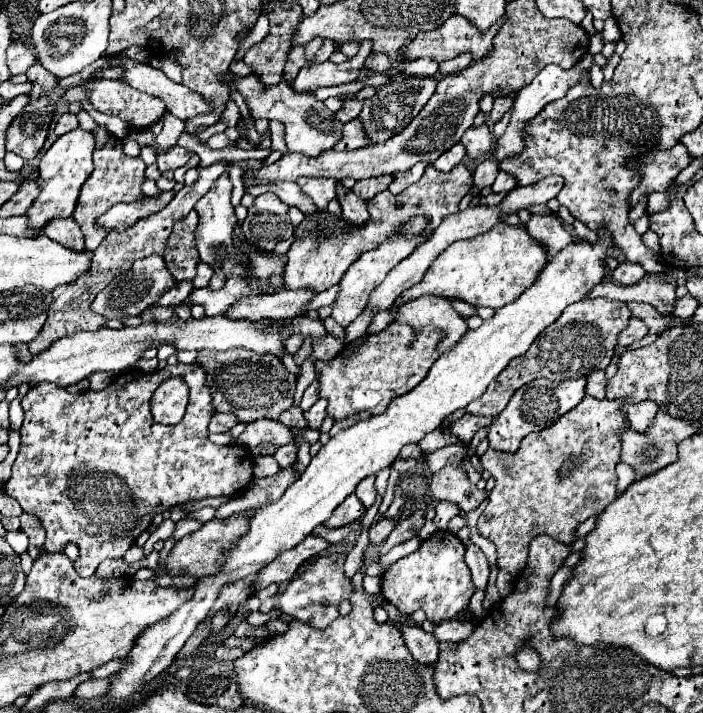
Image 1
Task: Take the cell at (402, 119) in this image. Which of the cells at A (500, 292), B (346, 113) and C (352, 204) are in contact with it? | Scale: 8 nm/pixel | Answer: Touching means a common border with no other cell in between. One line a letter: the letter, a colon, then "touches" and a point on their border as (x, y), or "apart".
A: apart
B: touches (361, 109)
C: apart

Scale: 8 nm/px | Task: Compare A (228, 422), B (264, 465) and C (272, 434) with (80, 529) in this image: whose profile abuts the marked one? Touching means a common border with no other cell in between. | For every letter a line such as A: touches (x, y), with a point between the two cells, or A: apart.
A: touches (209, 422)
B: touches (252, 467)
C: touches (243, 446)

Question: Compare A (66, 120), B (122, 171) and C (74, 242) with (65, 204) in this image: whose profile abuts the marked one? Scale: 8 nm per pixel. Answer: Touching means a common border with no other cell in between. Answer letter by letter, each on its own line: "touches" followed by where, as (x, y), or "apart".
A: touches (69, 131)
B: touches (83, 183)
C: touches (54, 220)

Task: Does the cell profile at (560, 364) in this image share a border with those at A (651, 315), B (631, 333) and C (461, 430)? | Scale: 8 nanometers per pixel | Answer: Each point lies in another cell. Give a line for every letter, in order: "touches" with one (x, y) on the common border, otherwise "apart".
A: touches (628, 309)
B: touches (623, 330)
C: touches (480, 414)

